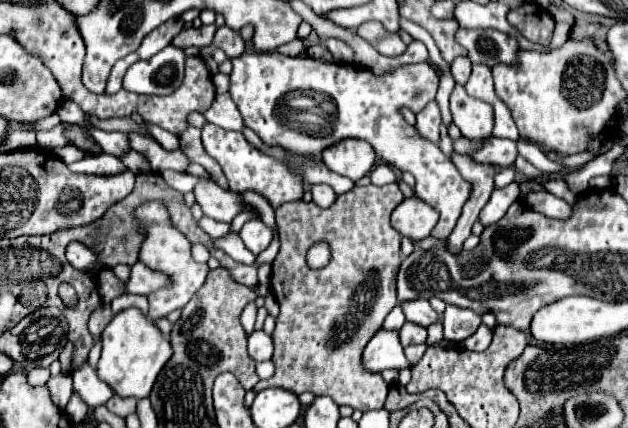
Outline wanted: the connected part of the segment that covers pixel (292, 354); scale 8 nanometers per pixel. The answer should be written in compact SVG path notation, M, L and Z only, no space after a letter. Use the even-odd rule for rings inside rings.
M396 183L392 185L368 185L354 187L352 191L338 195L336 203L328 209L316 203L292 201L276 209L276 227L280 237L280 251L272 261L270 291L280 303L280 315L276 317L276 329L272 333L276 367L274 375L266 381L258 381L252 391L266 387L280 387L294 393L310 391L314 395L328 395L338 405L350 405L358 411L382 409L388 383L374 373L362 369L362 349L372 335L382 327L386 315L392 311L396 301L396 275L402 263L400 257L400 233L390 225L390 213L402 203L402 193ZM326 241L330 247L330 261L322 269L312 269L306 263L306 253L314 243Z

